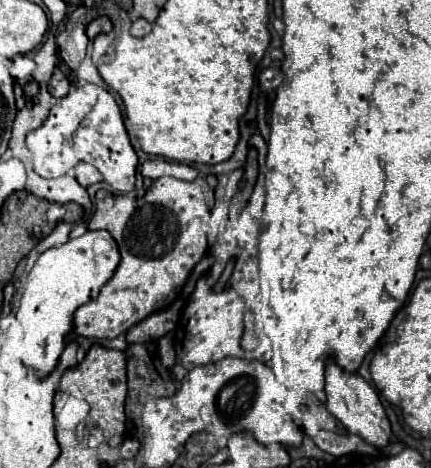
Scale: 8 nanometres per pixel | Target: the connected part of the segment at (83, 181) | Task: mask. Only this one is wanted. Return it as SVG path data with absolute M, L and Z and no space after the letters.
M79 162L75 168L73 168L73 176L77 178L77 182L81 184L81 186L91 186L91 184L95 184L95 182L101 182L103 180L103 174L95 168L95 166L91 166L91 164L87 164L87 162Z

